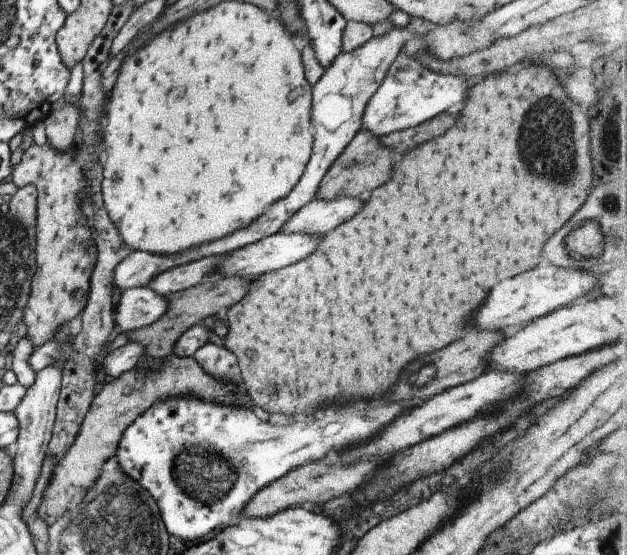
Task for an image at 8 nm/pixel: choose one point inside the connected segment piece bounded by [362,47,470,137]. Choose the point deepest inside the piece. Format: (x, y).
(410, 93)

